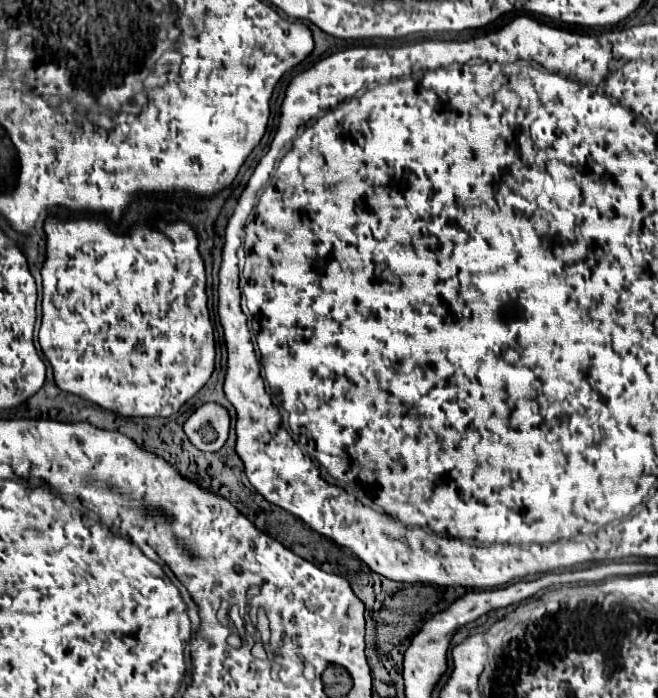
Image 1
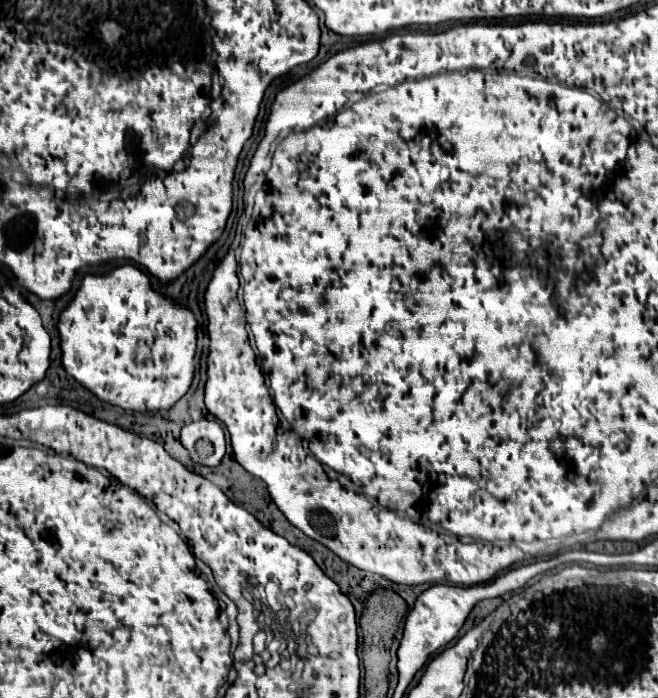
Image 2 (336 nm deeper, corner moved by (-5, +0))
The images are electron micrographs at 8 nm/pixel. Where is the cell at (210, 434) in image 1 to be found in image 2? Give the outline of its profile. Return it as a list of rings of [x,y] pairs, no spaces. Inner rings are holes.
[[[207,418],[185,424],[181,430],[181,444],[187,448],[191,460],[201,466],[215,468],[225,456],[223,428]]]

